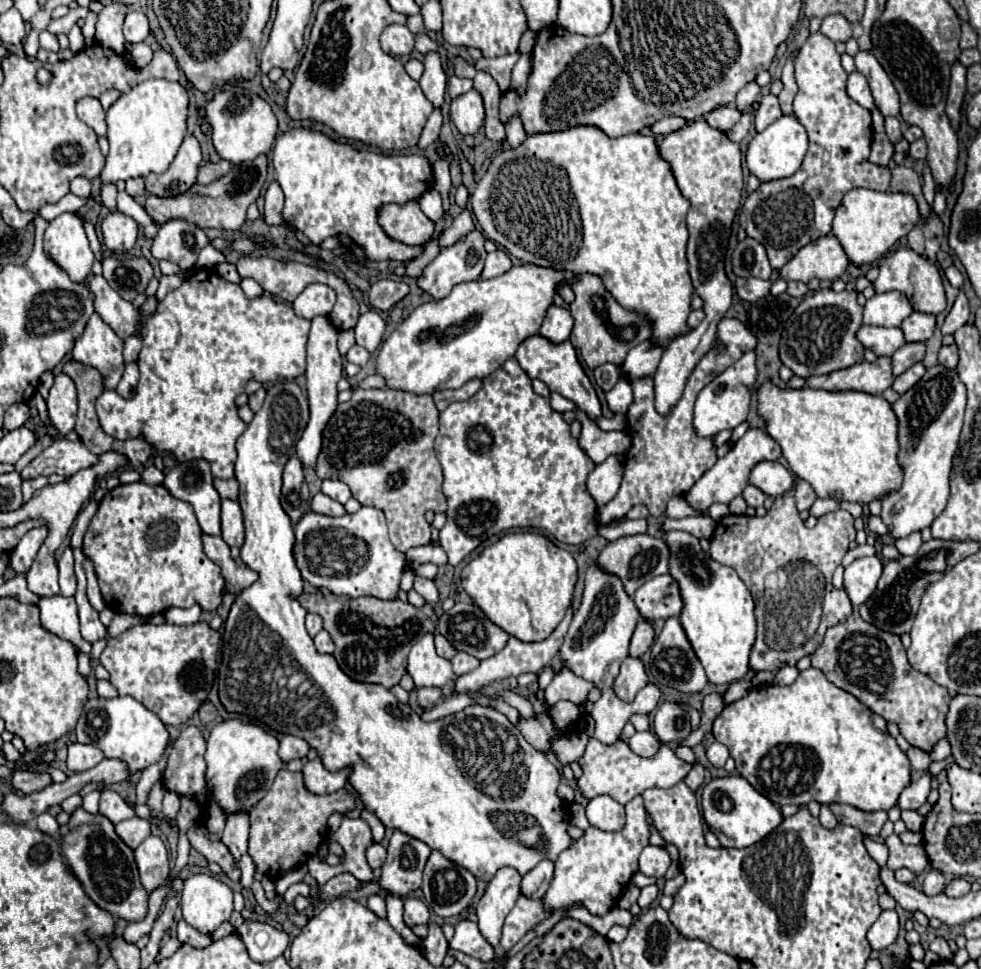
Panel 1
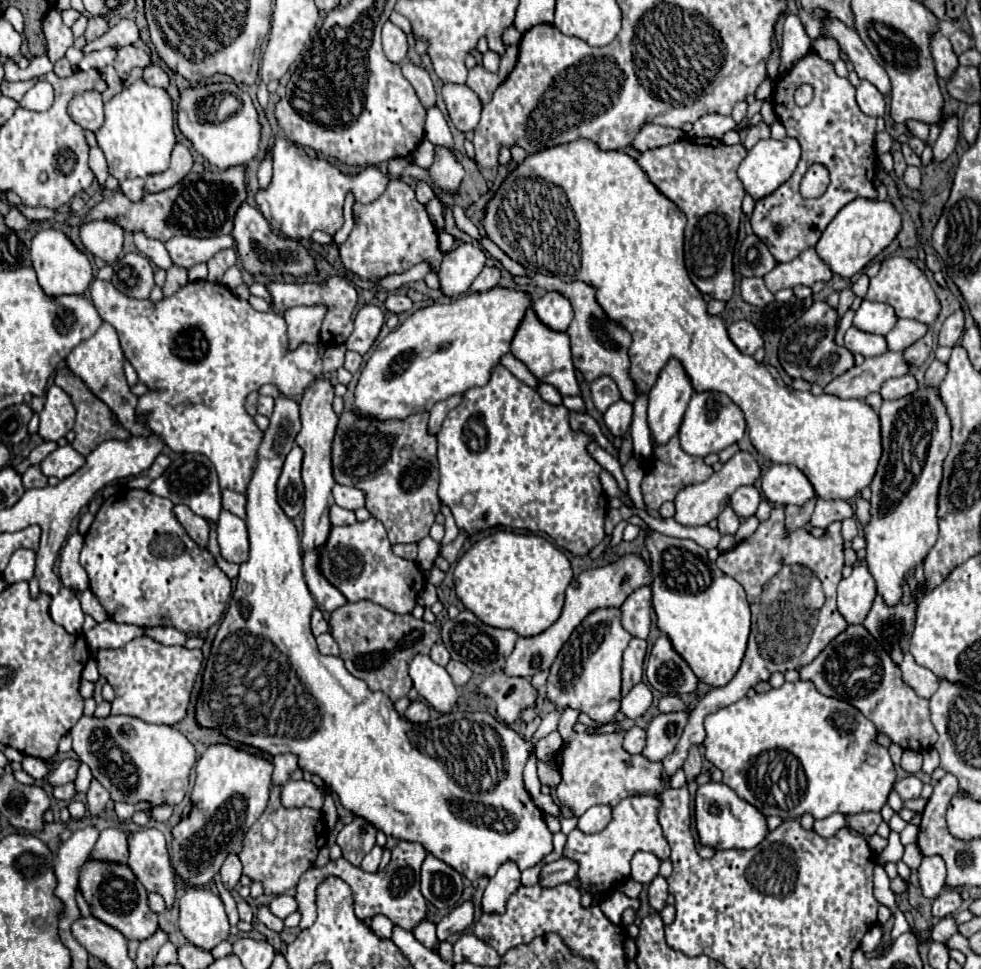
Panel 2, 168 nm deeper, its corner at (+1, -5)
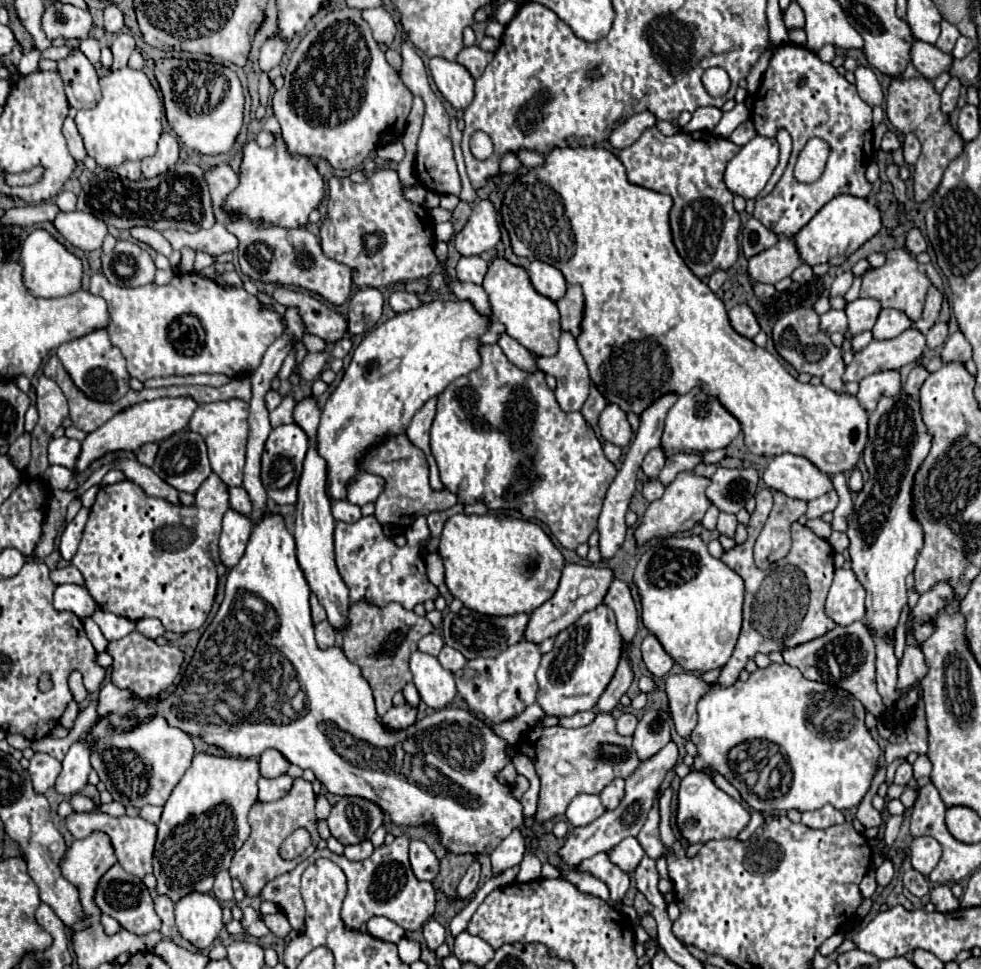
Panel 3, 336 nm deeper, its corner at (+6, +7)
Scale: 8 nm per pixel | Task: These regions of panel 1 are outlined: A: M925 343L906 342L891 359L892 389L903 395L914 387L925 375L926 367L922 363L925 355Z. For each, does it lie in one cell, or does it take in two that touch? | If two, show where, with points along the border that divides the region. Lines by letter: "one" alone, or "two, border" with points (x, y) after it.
A: two, border (921, 362), (915, 362), (894, 378)

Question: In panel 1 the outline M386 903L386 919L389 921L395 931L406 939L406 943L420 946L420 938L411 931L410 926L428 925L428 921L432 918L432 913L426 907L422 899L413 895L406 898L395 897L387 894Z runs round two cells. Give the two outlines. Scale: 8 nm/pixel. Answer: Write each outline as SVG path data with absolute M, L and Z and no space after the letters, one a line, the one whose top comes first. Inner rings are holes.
M387 894L385 898L386 903L386 919L389 921L395 931L406 939L406 943L420 946L420 938L411 931L410 926L406 925L403 920L404 898L395 897Z
M413 895L404 898L403 920L408 926L428 925L432 918L432 913L426 907L422 899Z

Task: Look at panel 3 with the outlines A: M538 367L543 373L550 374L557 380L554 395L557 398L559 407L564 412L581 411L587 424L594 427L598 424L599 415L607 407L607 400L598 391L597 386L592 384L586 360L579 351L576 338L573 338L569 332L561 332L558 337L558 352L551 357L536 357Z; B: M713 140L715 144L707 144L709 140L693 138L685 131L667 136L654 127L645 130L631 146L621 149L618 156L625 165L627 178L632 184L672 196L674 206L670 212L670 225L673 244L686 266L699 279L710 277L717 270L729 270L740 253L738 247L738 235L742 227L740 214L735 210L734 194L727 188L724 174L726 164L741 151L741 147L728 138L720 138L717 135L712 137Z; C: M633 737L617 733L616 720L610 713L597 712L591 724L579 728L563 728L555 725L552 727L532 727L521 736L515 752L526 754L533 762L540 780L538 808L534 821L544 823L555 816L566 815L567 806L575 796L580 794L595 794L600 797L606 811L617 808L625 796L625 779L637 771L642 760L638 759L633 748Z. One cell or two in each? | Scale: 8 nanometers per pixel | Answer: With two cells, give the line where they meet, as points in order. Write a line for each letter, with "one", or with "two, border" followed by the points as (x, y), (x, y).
A: two, border (592, 384), (589, 387), (588, 396), (580, 407), (581, 410)
B: one
C: two, border (623, 781), (617, 777), (597, 794)

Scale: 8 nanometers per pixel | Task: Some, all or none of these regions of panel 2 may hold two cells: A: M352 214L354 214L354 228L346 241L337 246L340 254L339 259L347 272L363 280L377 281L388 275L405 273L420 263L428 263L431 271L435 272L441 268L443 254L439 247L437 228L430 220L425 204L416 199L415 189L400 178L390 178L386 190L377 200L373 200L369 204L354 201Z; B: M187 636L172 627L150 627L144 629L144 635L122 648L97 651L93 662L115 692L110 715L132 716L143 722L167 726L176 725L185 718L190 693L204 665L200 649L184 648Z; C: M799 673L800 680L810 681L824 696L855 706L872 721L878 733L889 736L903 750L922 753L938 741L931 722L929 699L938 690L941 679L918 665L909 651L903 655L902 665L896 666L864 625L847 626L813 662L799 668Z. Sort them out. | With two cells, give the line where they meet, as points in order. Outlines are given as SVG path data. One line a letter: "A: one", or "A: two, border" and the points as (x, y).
A: one
B: two, border (144, 635), (148, 635), (163, 645), (183, 645)
C: two, border (899, 666), (901, 679), (920, 697), (928, 699)

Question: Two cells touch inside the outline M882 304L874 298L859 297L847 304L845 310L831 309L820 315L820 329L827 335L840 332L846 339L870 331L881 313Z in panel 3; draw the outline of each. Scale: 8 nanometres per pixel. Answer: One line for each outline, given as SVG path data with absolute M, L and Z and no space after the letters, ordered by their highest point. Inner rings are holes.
M859 297L857 300L849 302L844 310L848 318L845 338L850 339L852 336L872 330L881 309L882 304L874 298Z
M831 309L826 314L820 315L820 329L827 335L832 332L840 332L840 334L846 335L846 329L848 329L847 314L843 310Z

